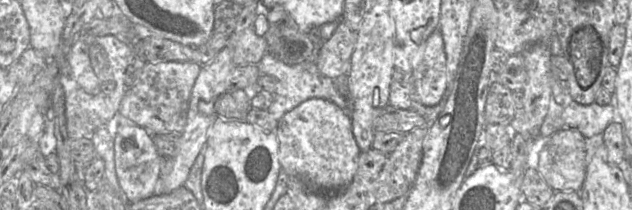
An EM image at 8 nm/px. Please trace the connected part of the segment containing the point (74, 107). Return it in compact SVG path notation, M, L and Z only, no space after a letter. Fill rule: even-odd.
M58 74L65 95L65 115L67 134L70 139L90 137L98 127L114 117L126 92L125 85L116 85L109 94L91 95L67 74Z

